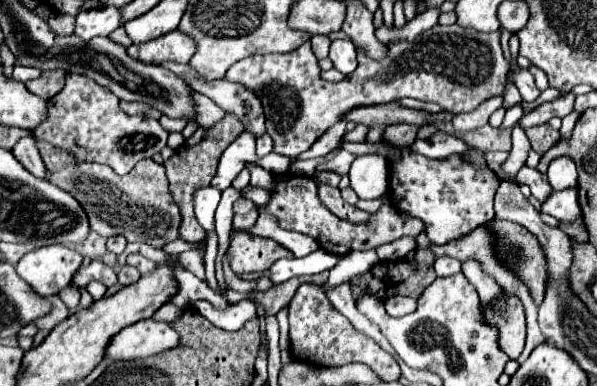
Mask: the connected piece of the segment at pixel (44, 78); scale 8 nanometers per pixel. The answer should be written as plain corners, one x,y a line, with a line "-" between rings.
59,68
57,70
43,70
39,78
25,82
25,86
27,86
29,92
41,96
43,100
49,100
63,88
65,76
67,74
63,70
59,70

